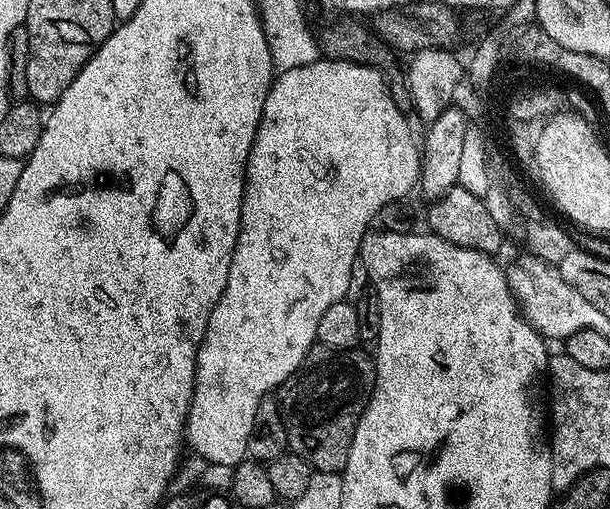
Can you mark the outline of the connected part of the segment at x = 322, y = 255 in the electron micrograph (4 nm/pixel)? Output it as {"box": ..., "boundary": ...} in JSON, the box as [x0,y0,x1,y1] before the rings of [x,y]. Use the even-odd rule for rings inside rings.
{"box":[185,57,422,468],"boundary":[[[319,57],[314,63],[281,72],[271,82],[260,123],[256,129],[254,144],[246,162],[246,188],[242,194],[242,216],[238,240],[230,258],[224,291],[218,304],[210,311],[210,320],[206,323],[206,335],[198,346],[194,370],[194,396],[190,402],[190,412],[186,415],[185,442],[189,450],[195,455],[202,455],[207,464],[234,468],[247,458],[246,446],[248,437],[252,433],[252,417],[256,417],[256,409],[267,398],[266,391],[273,392],[281,387],[285,379],[302,364],[310,348],[315,346],[318,337],[316,325],[320,325],[320,317],[324,317],[324,309],[328,309],[328,305],[341,303],[347,298],[348,285],[356,271],[356,241],[367,234],[368,228],[375,222],[378,210],[389,203],[405,200],[407,198],[405,195],[413,187],[415,190],[422,173],[422,157],[419,144],[416,142],[416,135],[414,139],[413,133],[410,132],[410,123],[402,116],[402,111],[403,108],[388,90],[388,83],[383,72],[366,63]]]}

